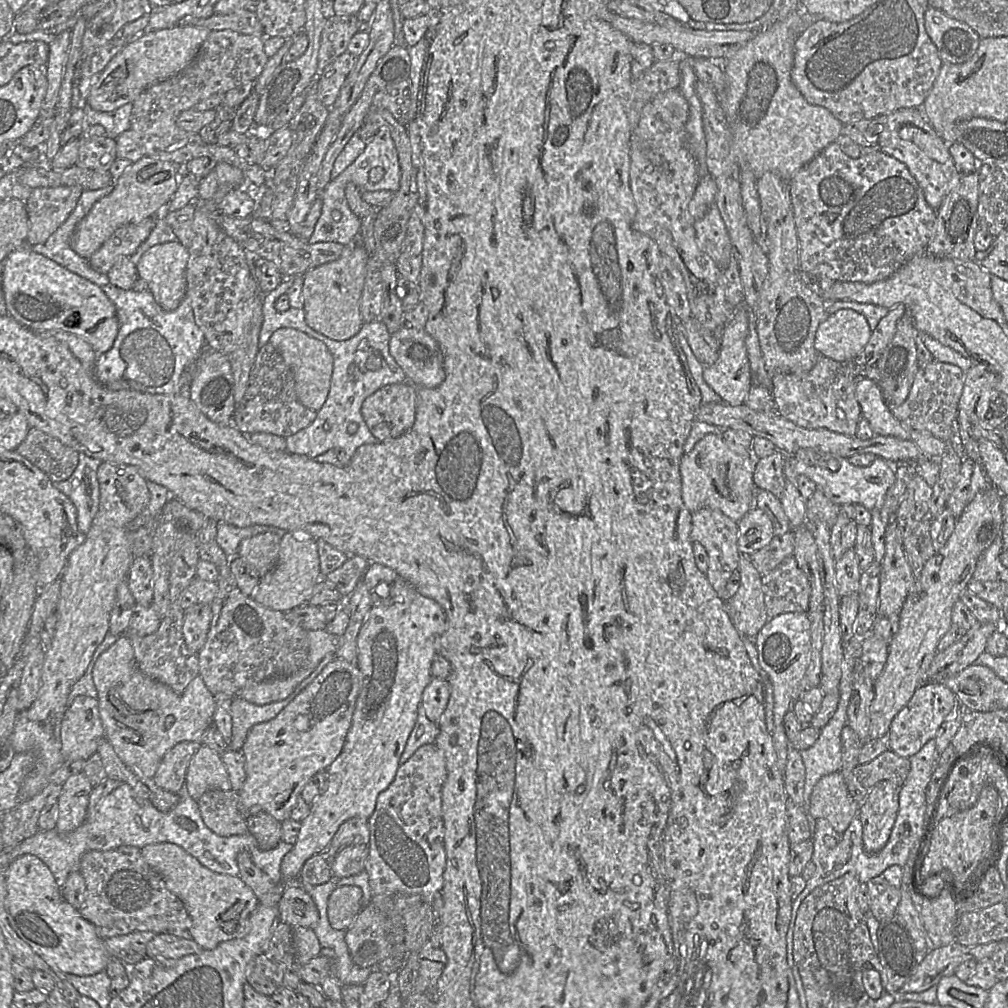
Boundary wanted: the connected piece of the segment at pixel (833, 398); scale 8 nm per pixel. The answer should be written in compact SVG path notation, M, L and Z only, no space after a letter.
M821 356L806 373L771 373L772 392L779 413L803 428L826 428L848 436L855 435L862 417L856 399L857 380L851 376L840 376L842 366L843 363Z

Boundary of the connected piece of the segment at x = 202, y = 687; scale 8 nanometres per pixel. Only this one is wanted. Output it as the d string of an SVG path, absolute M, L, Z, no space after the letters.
M122 635L97 659L92 669L97 689L99 715L104 737L110 742L118 757L138 776L152 778L165 753L178 743L201 741L206 730L213 725L215 697L198 674L186 688L177 693L168 685L143 673L137 666L131 639Z

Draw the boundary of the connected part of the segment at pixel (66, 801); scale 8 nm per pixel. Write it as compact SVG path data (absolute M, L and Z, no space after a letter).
M83 772L70 776L57 799L59 806L55 829L62 834L75 830L85 819L93 786Z

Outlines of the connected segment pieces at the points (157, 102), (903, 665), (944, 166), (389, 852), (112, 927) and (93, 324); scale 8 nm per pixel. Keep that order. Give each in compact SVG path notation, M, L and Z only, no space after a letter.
M231 30L212 31L188 67L179 74L144 90L133 101L130 116L130 129L137 134L141 142L143 156L170 162L173 165L187 165L191 160L207 157L217 163L226 162L240 168L247 189L255 190L262 187L268 181L268 170L259 165L245 163L232 148L201 141L196 134L187 133L179 128L176 120L181 112L193 108L213 94L224 95L244 83L255 81L268 61L263 42L263 38L242 35Z
M990 484L986 490L979 492L955 522L947 542L925 563L900 612L898 629L889 643L887 660L874 682L874 698L869 712L870 740L888 734L893 718L918 688L930 682L928 669L938 653L939 641L952 626L952 608L970 582L980 555L1001 534L1003 512L998 490Z
M907 108L877 118L883 131L881 152L903 163L921 187L929 206L937 210L944 197L959 183L961 173L949 152L949 143L939 136L921 108Z
M434 743L425 744L400 764L392 783L378 795L375 809L367 819L370 837L364 864L373 894L414 895L430 904L434 895L442 891L446 853L441 804L446 774L441 749Z
M120 846L108 851L88 851L81 858L79 871L86 884L85 899L79 912L96 928L103 939L145 931L191 938L192 919L183 902L166 887L162 877L146 863L140 848Z
M24 245L2 263L2 289L8 315L34 331L64 331L89 343L98 354L109 351L119 330L113 302L96 284Z

